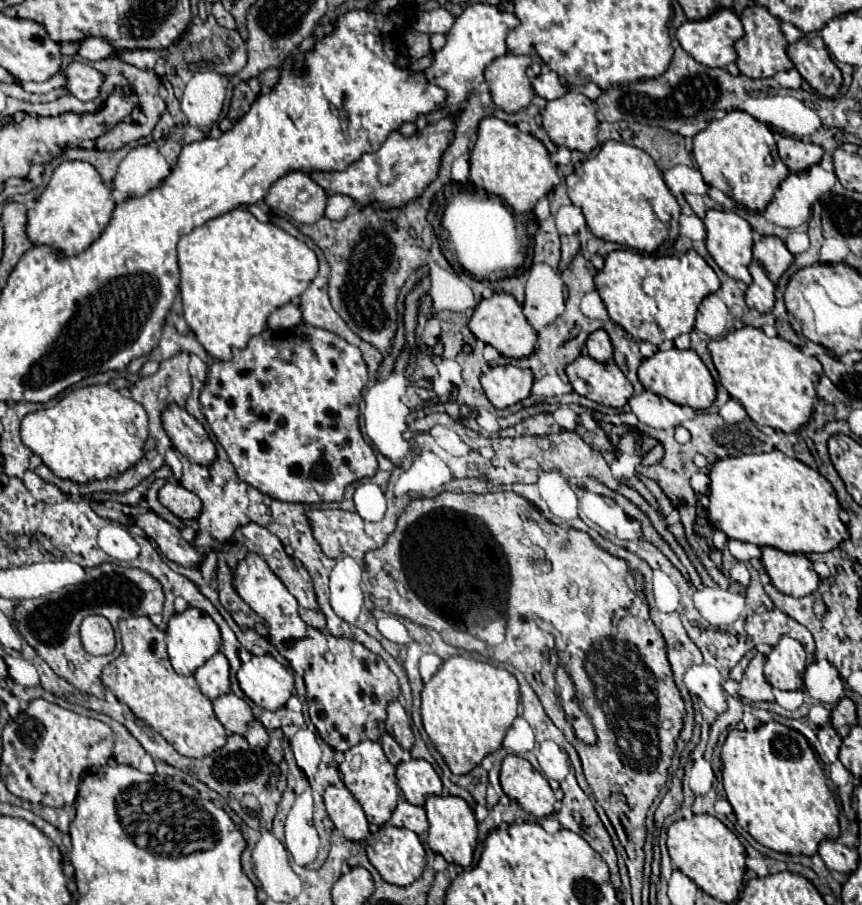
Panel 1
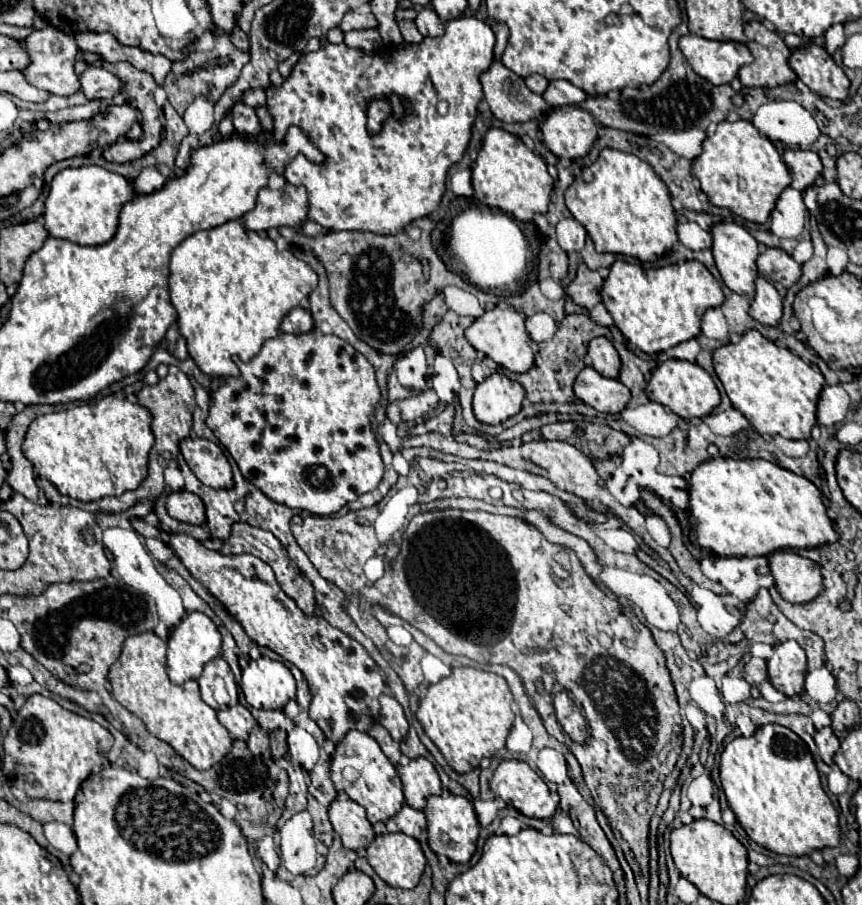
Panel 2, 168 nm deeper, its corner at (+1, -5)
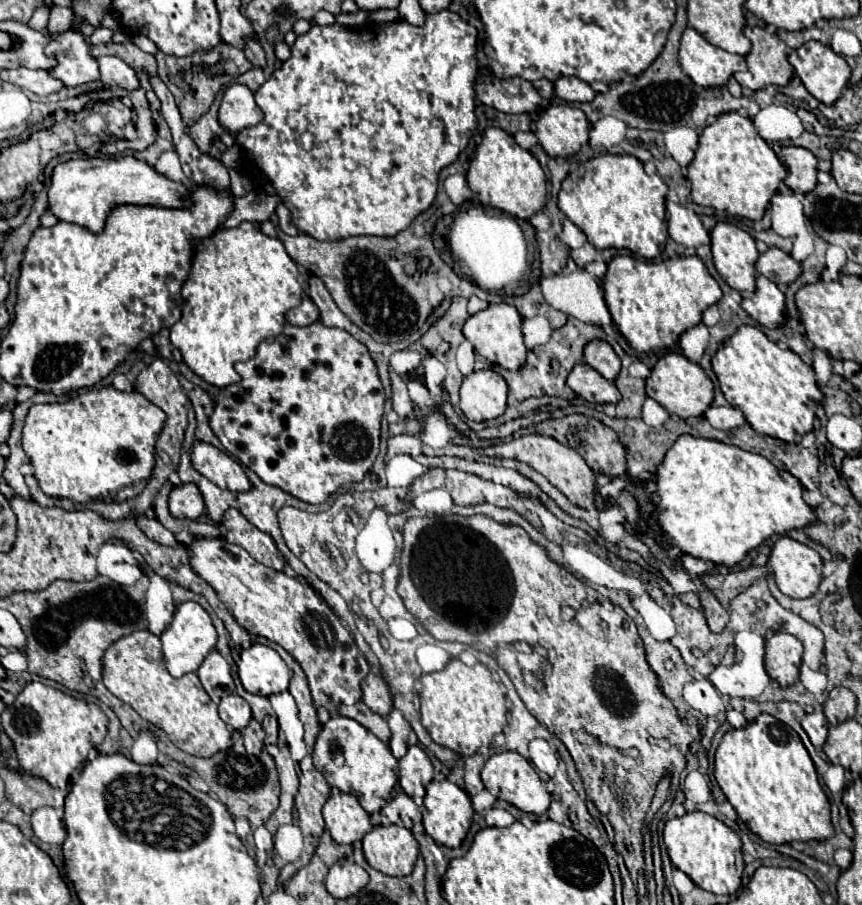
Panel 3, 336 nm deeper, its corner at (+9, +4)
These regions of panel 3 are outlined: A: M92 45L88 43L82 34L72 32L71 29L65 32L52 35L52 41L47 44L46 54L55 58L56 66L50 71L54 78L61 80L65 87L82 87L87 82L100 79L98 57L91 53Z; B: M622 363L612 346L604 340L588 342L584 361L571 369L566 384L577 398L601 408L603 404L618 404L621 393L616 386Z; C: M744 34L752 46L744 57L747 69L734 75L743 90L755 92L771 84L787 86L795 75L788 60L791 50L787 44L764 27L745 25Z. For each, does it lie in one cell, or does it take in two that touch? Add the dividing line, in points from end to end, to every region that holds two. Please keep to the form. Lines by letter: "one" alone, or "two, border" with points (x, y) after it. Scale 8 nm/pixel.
A: one
B: two, border (584, 360), (604, 377), (615, 381)
C: one

